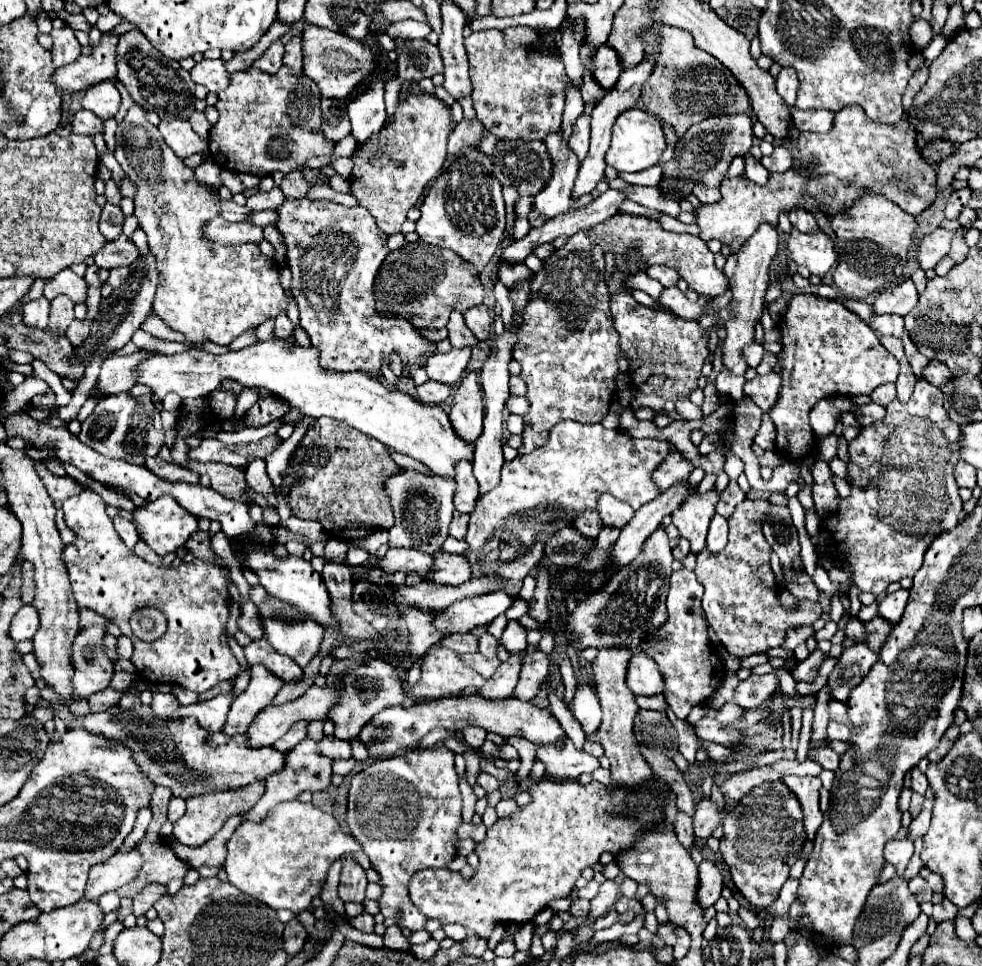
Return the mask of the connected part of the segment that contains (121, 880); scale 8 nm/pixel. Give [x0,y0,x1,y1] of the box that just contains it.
[84,846,142,902]

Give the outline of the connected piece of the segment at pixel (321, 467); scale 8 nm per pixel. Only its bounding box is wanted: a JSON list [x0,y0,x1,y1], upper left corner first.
[286,418,398,540]

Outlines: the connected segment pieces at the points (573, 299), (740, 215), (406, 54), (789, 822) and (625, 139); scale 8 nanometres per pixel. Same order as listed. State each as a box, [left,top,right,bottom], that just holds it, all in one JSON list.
[[514,230,620,454],[694,106,936,252],[394,40,442,80],[720,782,806,908],[606,108,666,172]]

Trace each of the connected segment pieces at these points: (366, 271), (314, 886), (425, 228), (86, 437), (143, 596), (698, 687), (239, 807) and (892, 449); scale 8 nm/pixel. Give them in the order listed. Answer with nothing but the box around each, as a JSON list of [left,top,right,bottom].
[[276,198,434,376],[224,800,360,914],[416,148,506,272],[78,394,164,464],[62,488,238,694],[640,568,726,720],[174,780,264,846],[812,380,962,594]]

